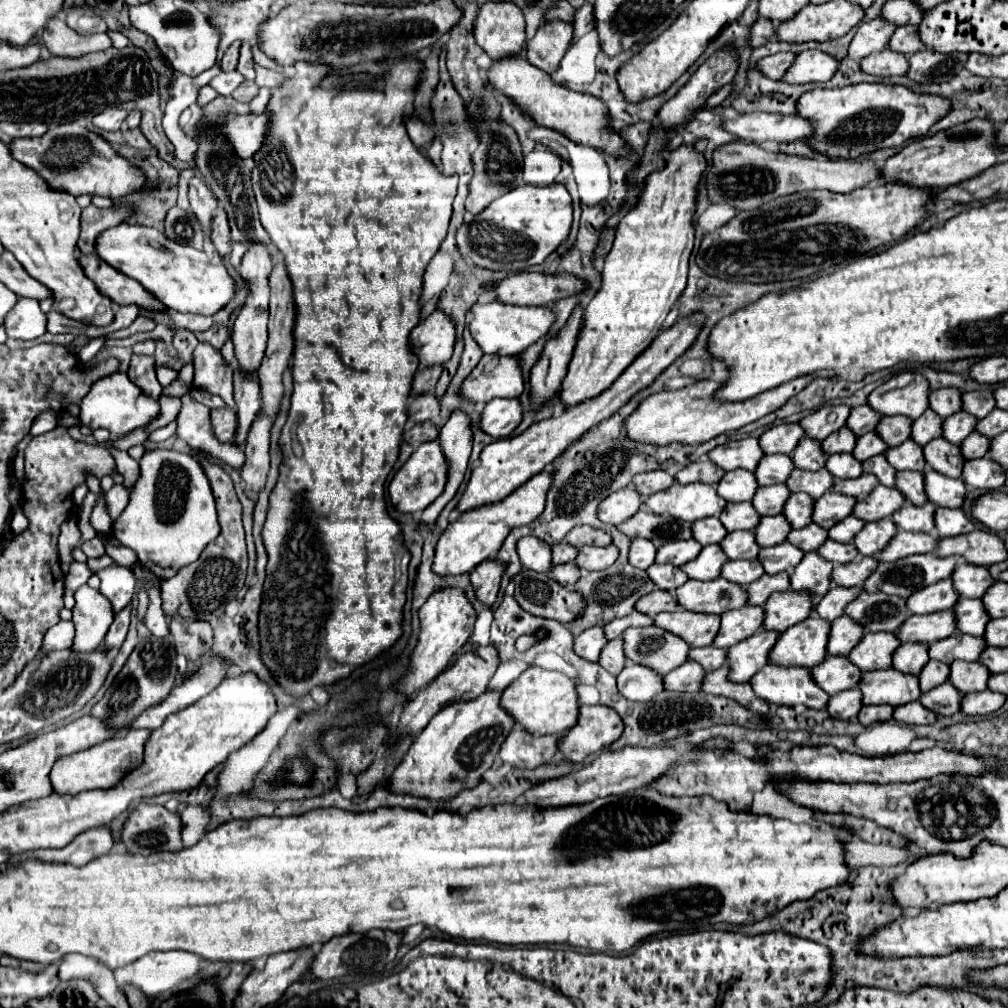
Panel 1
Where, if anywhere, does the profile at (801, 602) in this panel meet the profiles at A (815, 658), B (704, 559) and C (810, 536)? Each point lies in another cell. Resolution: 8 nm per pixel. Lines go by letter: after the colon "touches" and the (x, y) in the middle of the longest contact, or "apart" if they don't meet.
A: touches (797, 623)
B: apart
C: apart

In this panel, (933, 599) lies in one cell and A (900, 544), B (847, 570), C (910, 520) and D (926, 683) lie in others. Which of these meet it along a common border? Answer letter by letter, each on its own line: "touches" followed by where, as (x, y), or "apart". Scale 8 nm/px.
A: apart
B: apart
C: apart
D: apart

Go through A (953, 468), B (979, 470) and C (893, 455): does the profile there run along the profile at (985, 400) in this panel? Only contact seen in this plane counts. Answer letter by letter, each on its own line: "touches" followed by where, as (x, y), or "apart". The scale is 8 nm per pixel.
A: apart
B: apart
C: apart

